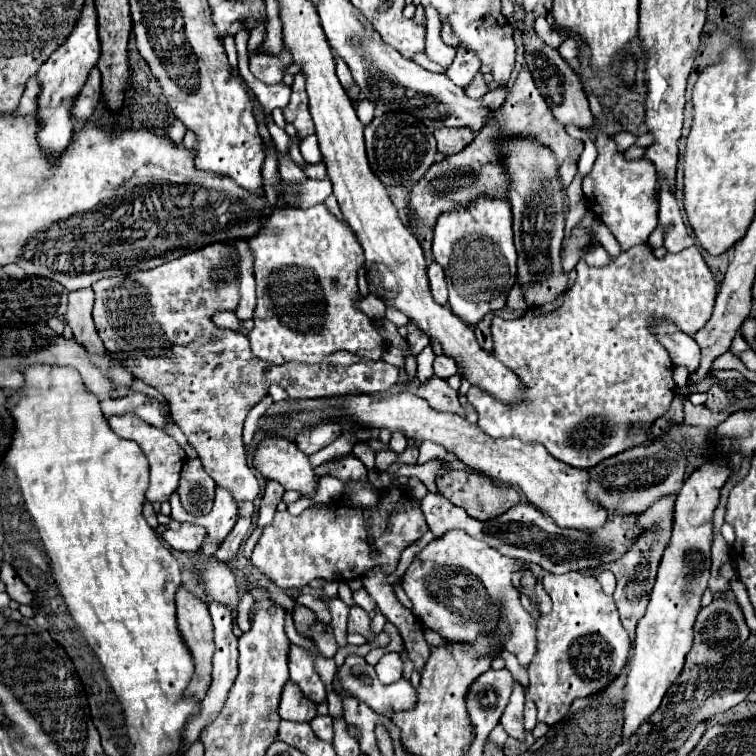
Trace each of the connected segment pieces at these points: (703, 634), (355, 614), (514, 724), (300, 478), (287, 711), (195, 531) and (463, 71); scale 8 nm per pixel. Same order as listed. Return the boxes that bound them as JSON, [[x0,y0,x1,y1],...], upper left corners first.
[[686,597,748,667],[348,607,374,641],[502,683,526,741],[252,437,318,495],[280,681,316,723],[162,523,206,553],[446,49,480,87]]

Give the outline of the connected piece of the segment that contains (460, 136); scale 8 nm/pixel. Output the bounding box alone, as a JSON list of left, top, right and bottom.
[434,129,474,155]

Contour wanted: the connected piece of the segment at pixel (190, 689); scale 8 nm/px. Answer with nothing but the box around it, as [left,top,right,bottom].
[176,587,214,701]

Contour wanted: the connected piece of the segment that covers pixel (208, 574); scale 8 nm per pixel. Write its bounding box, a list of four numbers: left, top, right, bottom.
[202,559,240,609]

